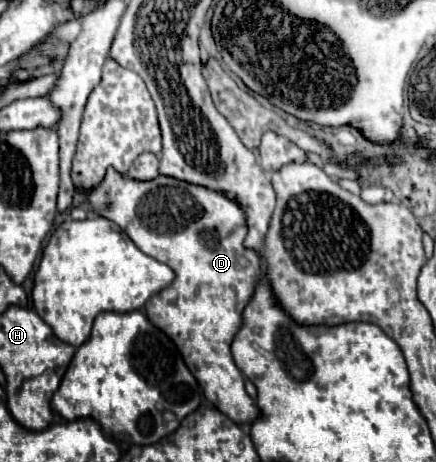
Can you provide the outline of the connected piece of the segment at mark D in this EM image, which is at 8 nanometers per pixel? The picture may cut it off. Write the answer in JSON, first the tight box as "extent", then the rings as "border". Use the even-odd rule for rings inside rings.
{"extent":[87,167,261,423],"border":[[[109,167],[105,179],[87,193],[87,203],[93,213],[117,223],[145,255],[165,263],[175,271],[173,283],[145,303],[145,313],[149,315],[149,321],[153,325],[175,339],[183,353],[185,365],[201,383],[207,401],[235,423],[251,423],[259,415],[259,411],[247,395],[243,375],[233,363],[229,351],[233,335],[241,325],[241,311],[251,299],[255,283],[261,277],[257,253],[243,247],[247,225],[241,207],[221,193],[207,191],[199,185],[191,185],[165,175],[159,175],[153,181],[135,181],[127,175],[121,175],[113,167]]]}

